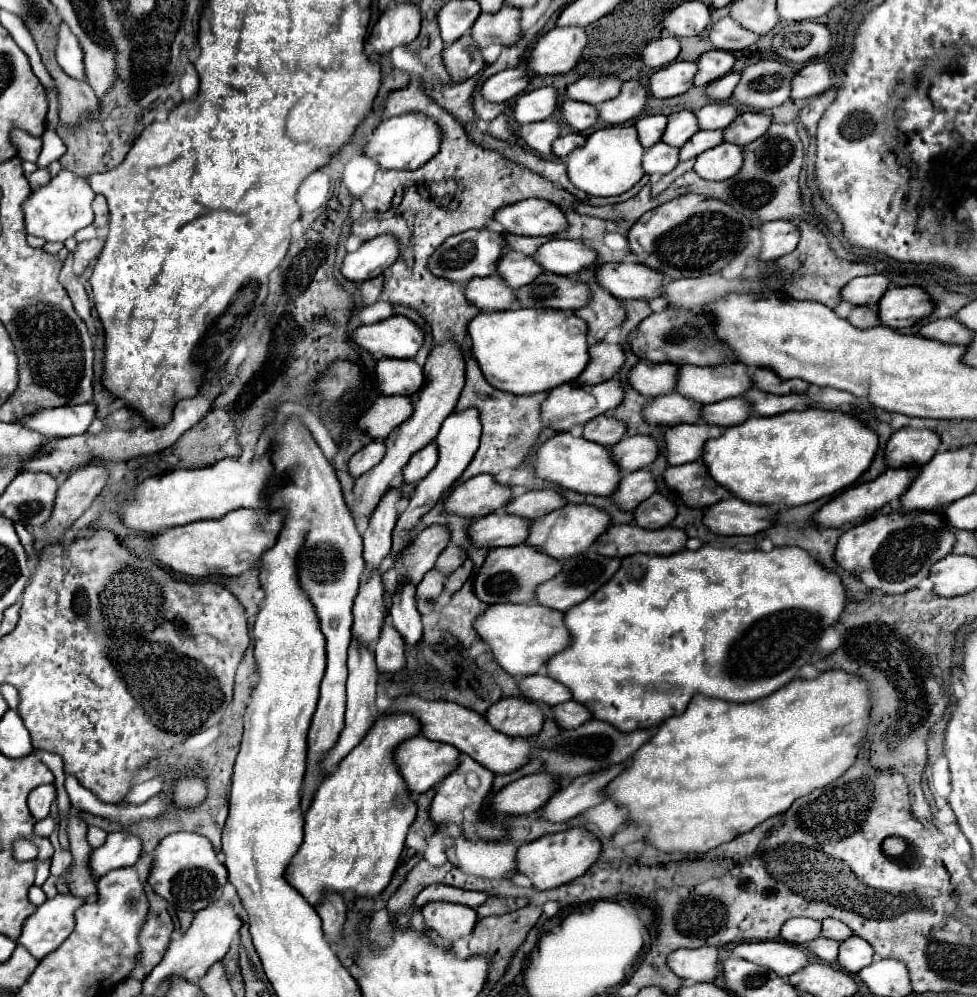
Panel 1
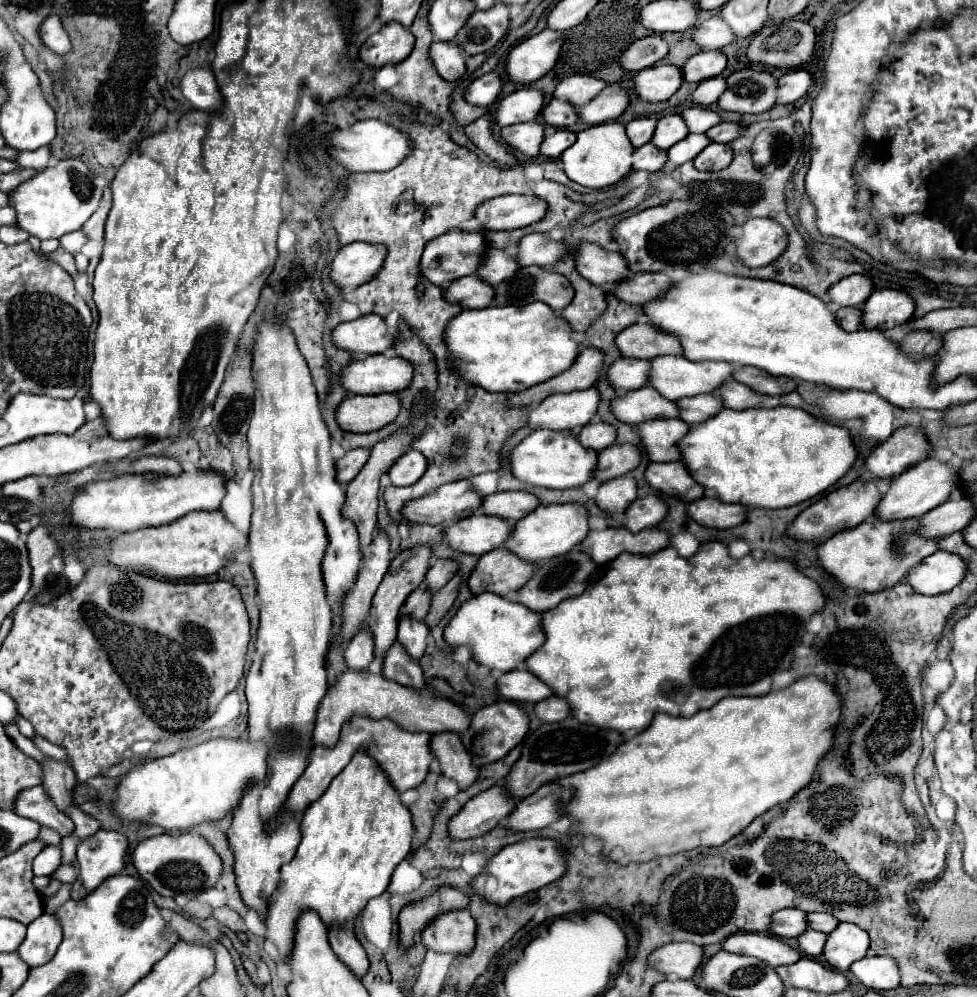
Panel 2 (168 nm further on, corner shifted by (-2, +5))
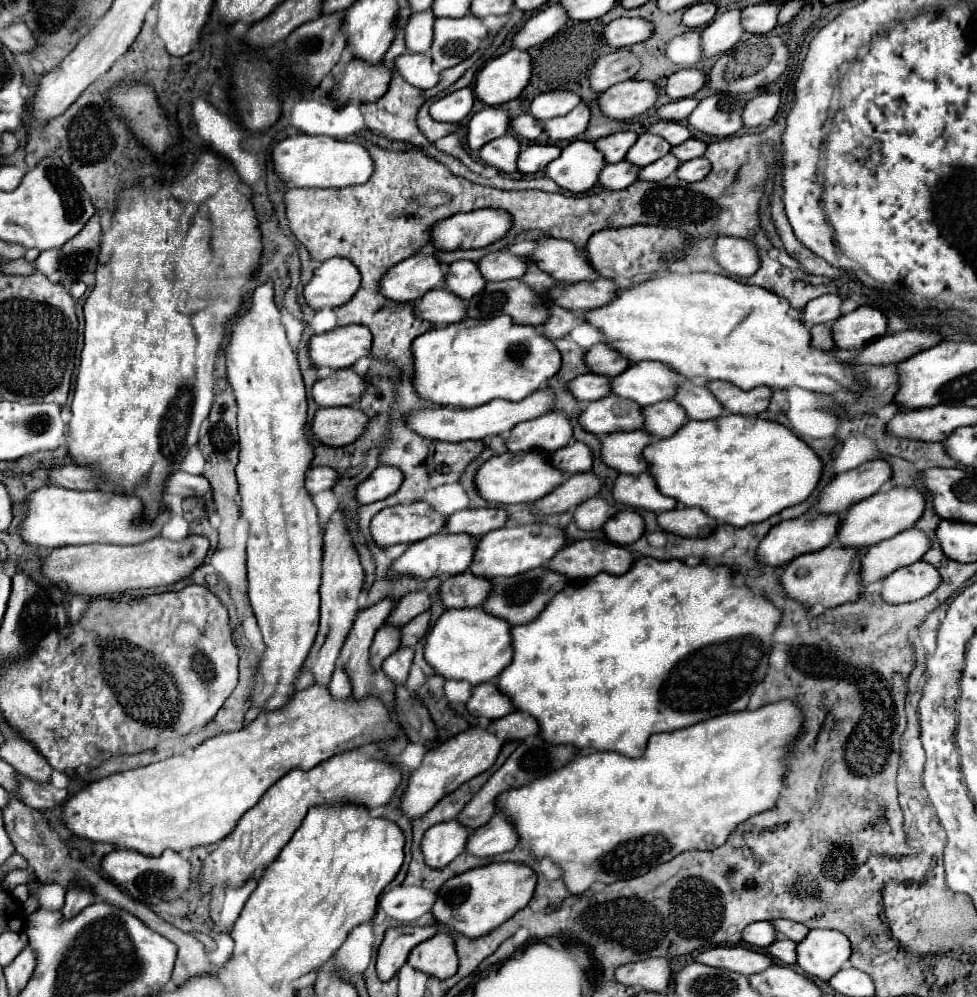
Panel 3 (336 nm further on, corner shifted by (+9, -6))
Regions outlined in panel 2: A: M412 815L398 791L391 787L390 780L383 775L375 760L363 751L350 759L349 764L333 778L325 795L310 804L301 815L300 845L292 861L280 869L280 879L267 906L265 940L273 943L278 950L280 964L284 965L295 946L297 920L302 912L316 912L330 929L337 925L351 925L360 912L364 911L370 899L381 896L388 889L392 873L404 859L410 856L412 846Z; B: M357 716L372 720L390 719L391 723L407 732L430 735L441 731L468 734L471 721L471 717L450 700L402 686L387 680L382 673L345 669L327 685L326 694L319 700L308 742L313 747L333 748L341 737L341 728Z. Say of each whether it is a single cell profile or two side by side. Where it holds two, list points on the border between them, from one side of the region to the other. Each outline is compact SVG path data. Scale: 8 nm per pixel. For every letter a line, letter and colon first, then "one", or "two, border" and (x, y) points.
A: one
B: one

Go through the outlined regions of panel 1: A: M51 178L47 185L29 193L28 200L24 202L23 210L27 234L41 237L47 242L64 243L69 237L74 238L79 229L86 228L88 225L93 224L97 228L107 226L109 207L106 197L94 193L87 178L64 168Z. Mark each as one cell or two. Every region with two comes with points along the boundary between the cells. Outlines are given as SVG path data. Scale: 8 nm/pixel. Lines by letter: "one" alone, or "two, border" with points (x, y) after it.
A: two, border (96, 194), (92, 199), (93, 223)

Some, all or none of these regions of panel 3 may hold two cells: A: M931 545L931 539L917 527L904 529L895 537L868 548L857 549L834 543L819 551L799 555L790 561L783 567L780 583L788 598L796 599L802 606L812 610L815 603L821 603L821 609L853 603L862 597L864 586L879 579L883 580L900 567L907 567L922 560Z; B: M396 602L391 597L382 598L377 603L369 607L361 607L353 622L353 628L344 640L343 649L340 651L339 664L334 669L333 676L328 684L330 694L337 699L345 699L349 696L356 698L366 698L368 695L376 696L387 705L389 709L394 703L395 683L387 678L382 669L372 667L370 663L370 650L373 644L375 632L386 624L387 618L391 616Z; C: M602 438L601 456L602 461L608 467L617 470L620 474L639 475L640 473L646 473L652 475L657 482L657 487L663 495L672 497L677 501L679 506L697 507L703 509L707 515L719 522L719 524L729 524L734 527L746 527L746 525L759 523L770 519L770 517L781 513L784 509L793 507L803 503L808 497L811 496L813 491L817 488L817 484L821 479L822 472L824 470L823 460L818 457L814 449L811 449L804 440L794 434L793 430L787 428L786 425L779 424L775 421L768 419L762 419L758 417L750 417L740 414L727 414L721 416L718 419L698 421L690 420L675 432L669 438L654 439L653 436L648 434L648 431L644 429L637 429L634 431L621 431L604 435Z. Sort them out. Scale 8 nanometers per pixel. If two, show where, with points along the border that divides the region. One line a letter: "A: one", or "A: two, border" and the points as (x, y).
A: two, border (866, 548), (860, 559), (860, 574), (864, 585)
B: two, border (338, 664), (346, 671), (350, 679), (352, 695)
C: two, border (655, 439), (642, 451), (648, 471)

